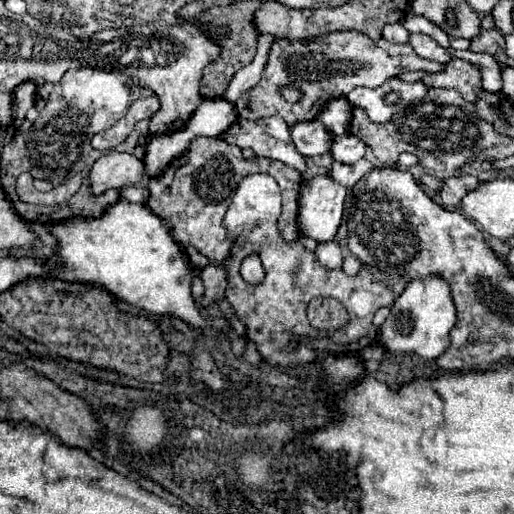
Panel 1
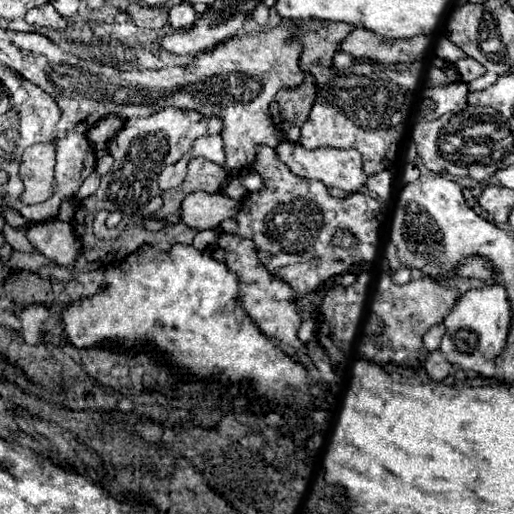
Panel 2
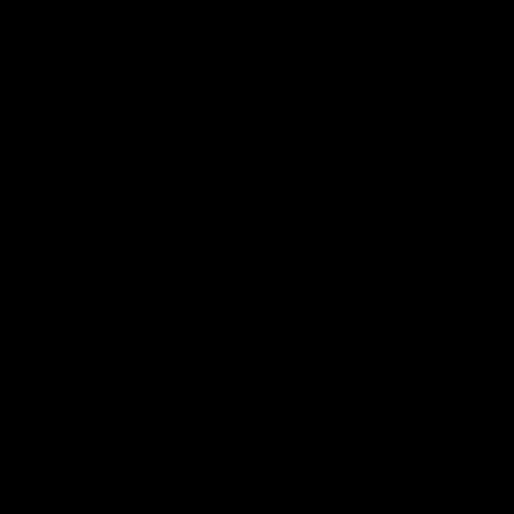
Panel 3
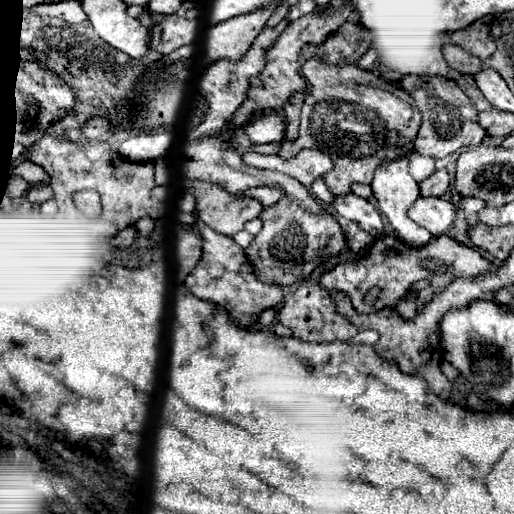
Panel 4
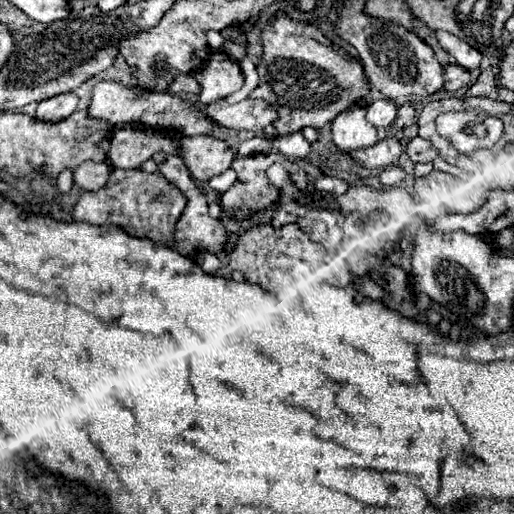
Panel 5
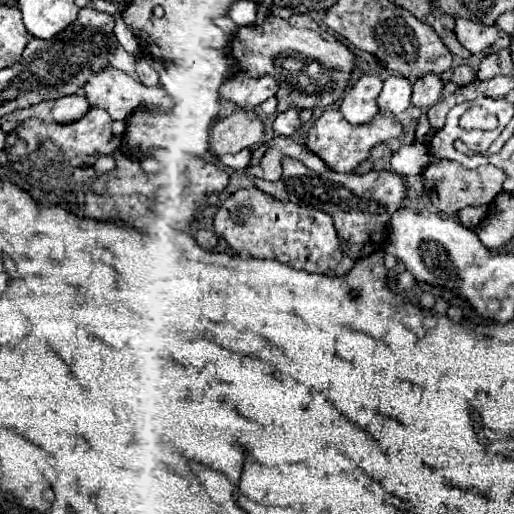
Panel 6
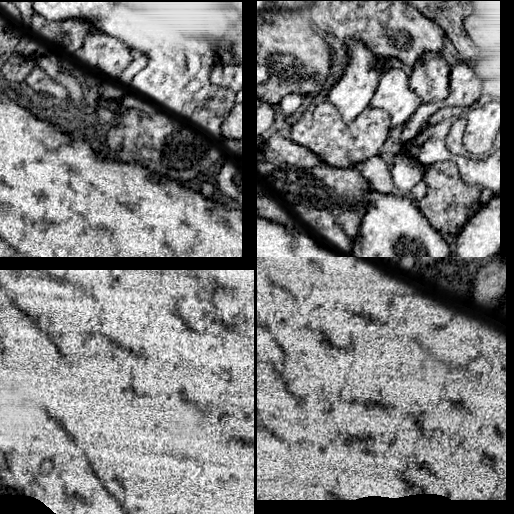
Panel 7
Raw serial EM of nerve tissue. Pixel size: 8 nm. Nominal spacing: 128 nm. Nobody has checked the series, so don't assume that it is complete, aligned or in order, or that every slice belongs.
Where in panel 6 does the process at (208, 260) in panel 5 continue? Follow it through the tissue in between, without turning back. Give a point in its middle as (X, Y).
(207, 240)

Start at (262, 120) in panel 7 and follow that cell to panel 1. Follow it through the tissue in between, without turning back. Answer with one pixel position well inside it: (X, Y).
(115, 171)

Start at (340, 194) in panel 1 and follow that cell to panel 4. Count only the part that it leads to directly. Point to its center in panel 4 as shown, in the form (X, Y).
(396, 191)

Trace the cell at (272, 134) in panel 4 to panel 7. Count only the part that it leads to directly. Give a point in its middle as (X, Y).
(178, 76)

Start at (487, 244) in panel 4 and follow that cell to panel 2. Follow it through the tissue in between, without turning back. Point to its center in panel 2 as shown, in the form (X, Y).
(497, 200)

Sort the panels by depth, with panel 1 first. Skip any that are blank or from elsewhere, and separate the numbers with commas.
1, 2, 4, 5, 6, 7

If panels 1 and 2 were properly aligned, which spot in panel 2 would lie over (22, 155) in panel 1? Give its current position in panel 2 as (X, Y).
(94, 203)

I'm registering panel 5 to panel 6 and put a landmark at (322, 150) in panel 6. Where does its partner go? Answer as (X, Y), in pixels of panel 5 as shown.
(313, 161)

